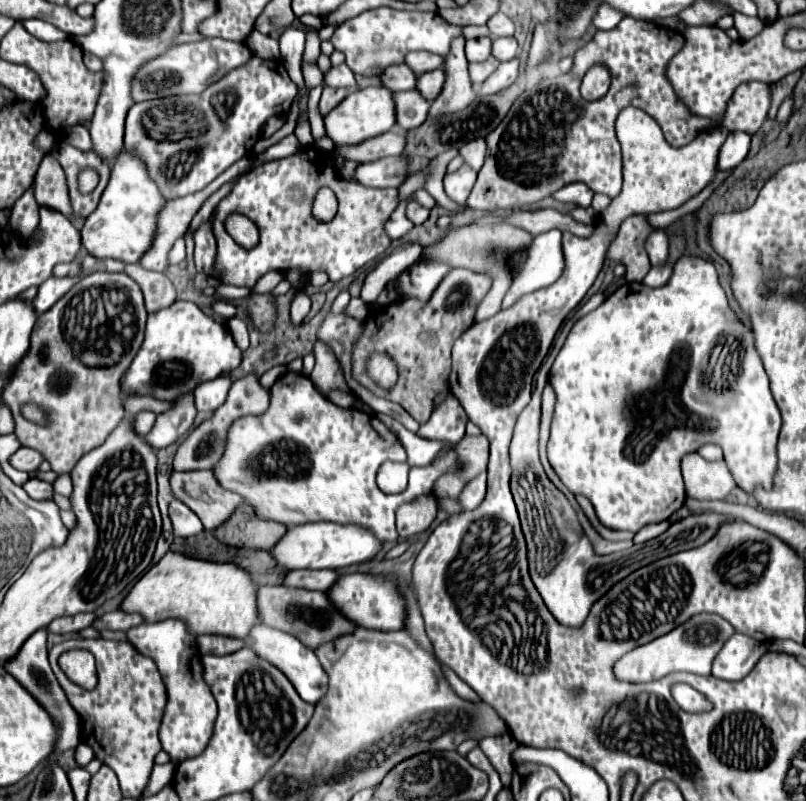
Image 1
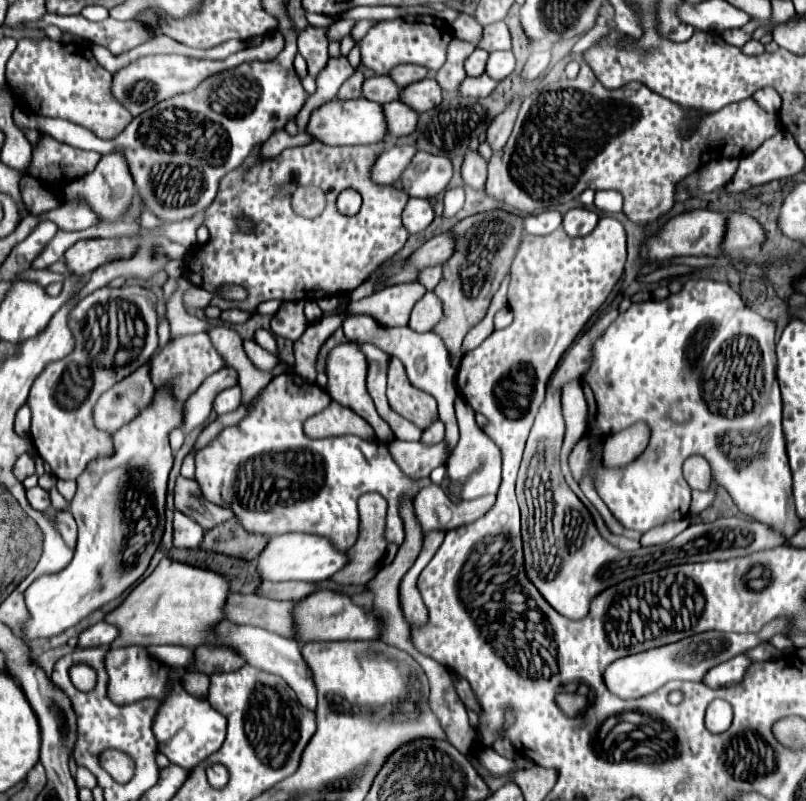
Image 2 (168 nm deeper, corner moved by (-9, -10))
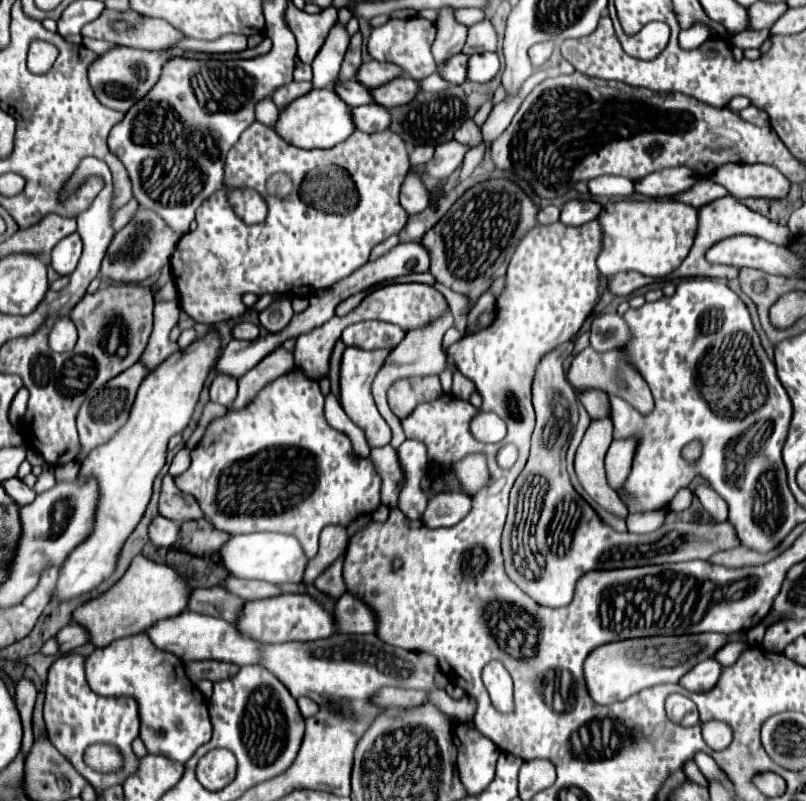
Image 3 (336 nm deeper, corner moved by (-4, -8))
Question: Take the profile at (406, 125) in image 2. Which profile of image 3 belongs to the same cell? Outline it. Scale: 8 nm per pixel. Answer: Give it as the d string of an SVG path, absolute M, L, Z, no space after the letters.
M378 103L372 105L362 105L362 107L354 107L354 123L358 127L358 131L364 133L378 133L378 131L386 131L390 127L390 111Z

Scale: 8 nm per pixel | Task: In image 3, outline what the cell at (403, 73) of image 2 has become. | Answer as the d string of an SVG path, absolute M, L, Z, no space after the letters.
M370 61L364 63L358 71L358 81L366 83L366 87L376 89L386 85L388 81L400 77L404 71L400 67L396 67L394 63L380 63L380 61Z

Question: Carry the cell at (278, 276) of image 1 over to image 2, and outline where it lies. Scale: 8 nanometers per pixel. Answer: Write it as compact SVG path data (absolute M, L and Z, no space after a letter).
M230 309L223 311L220 318L224 322L230 322L232 324L244 323L251 318L252 314L247 313L245 311L241 311L240 309Z

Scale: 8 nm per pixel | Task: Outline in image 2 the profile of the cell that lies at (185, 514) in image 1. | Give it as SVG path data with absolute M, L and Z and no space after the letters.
M175 511L175 519L173 519L173 547L197 549L201 545L201 541L203 541L203 533L205 533L205 529L199 527L199 523L195 523L187 515Z

